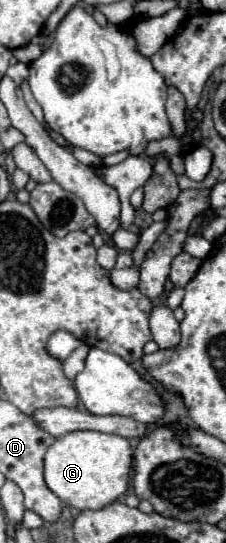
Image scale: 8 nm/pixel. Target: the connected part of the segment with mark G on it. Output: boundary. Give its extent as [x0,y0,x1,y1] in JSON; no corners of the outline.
[45,430,133,510]

